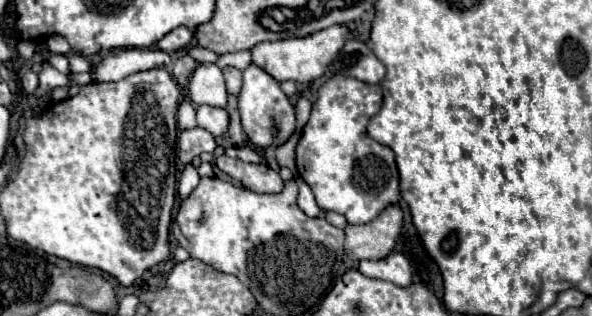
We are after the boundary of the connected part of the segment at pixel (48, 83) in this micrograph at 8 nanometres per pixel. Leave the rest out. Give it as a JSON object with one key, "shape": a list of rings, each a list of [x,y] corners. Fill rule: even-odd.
{"shape":[[[45,64],[43,70],[39,72],[39,88],[45,92],[51,92],[57,86],[67,86],[67,82],[69,82],[67,74],[61,74],[59,70],[55,70],[49,64]]]}

